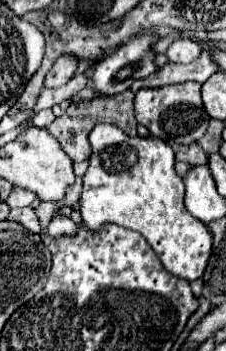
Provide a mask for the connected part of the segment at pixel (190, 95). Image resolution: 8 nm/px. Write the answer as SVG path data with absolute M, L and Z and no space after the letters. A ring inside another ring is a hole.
M195 82L139 90L135 96L135 118L139 124L149 128L149 132L155 138L173 144L197 142L207 132L207 124L209 124L209 116L201 102L201 84Z

